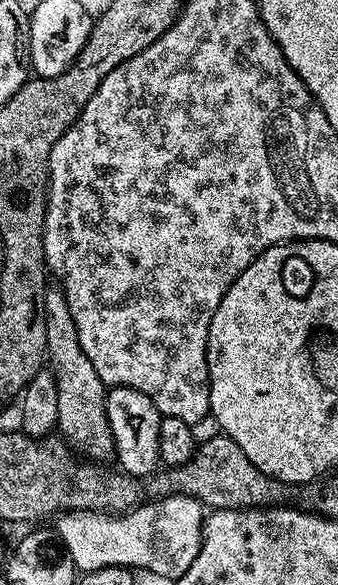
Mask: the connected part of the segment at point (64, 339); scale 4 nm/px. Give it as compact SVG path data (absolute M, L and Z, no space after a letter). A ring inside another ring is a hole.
M46 285L43 296L43 312L47 328L45 353L48 365L55 376L55 388L59 390L59 416L57 430L65 439L69 449L82 459L98 464L114 461L117 449L111 436L111 424L107 420L105 396L107 387L99 380L99 372L91 368L87 352L79 344L79 332L75 328L75 319L71 317L71 308L67 308L67 296L60 285Z

